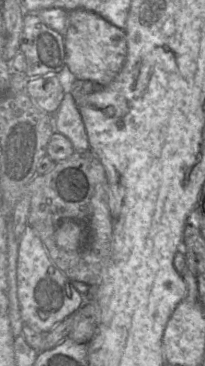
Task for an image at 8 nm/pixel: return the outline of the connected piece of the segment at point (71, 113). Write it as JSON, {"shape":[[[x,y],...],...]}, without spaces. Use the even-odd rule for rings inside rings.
{"shape":[[[65,93],[59,109],[53,115],[53,124],[55,132],[67,137],[76,152],[90,148],[82,117],[70,93]]]}

